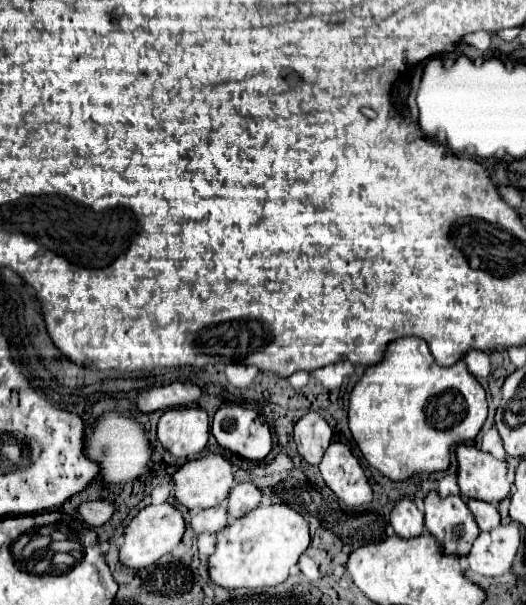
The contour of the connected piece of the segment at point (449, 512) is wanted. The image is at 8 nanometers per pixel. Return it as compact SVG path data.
M430 491L424 499L426 503L426 529L444 545L446 553L468 555L480 529L474 523L466 503L460 495L440 497Z

